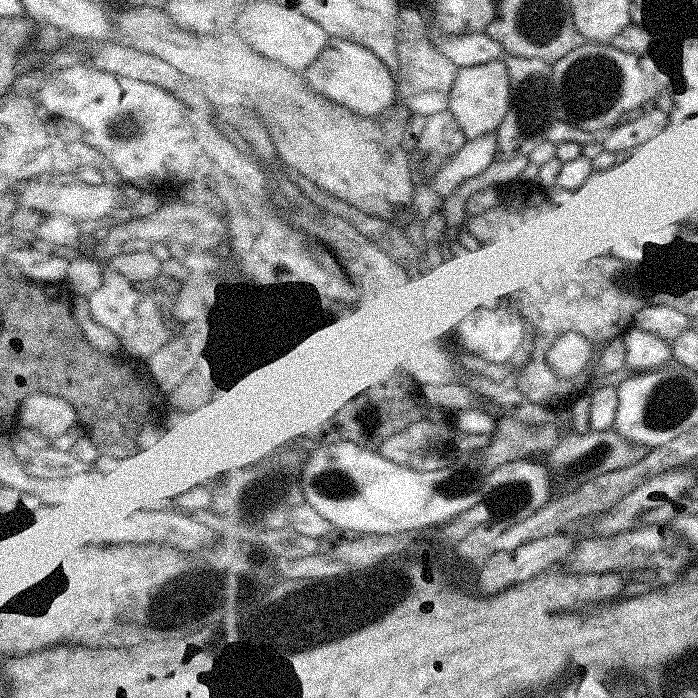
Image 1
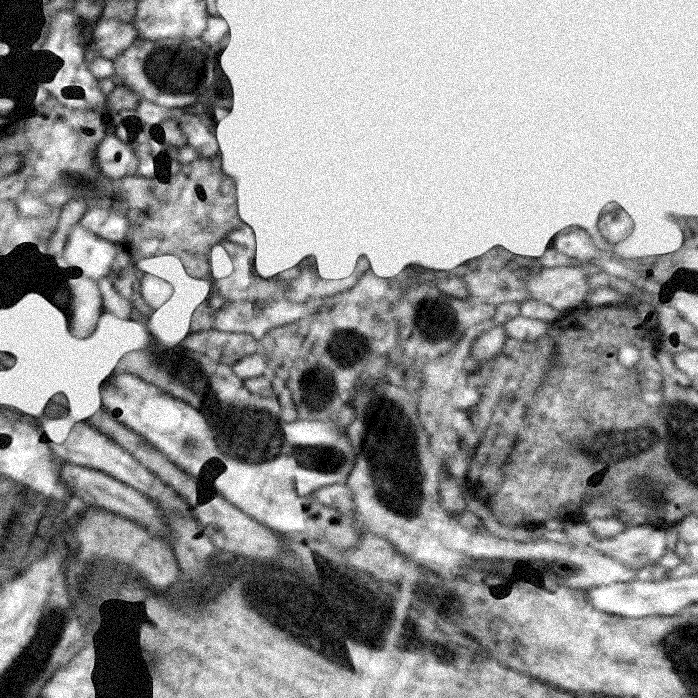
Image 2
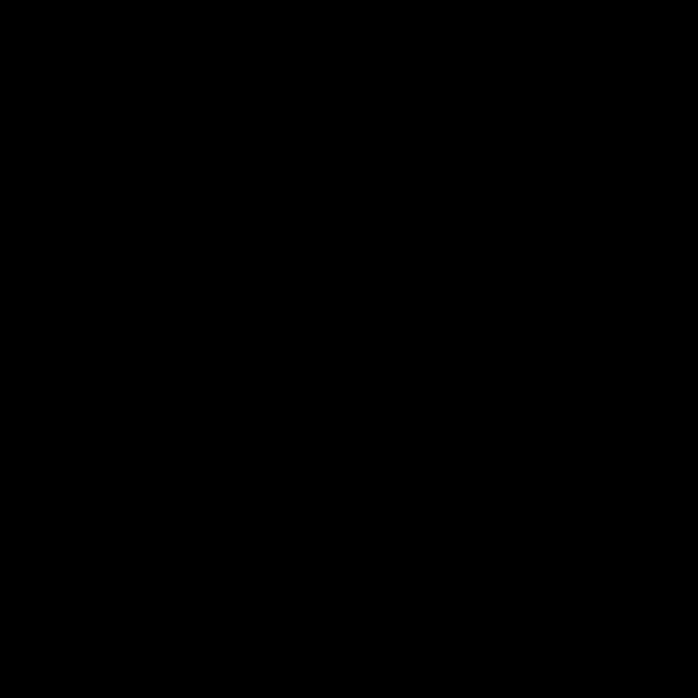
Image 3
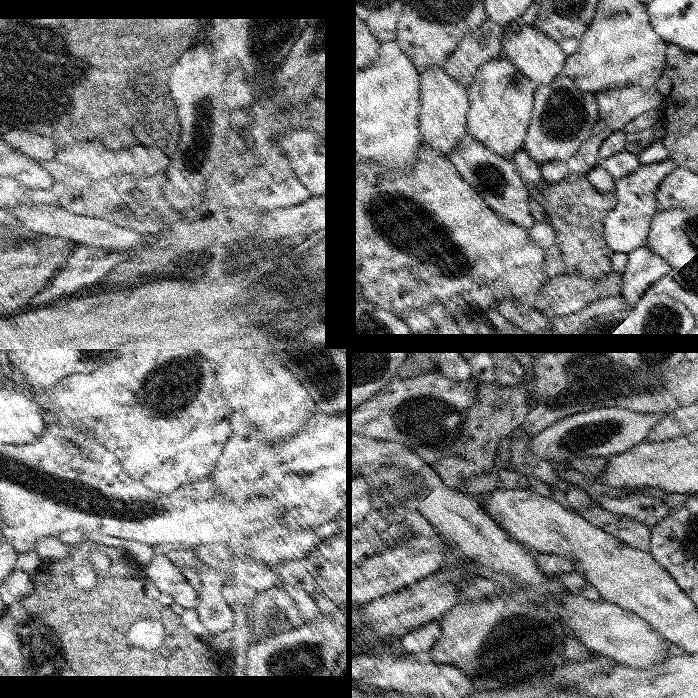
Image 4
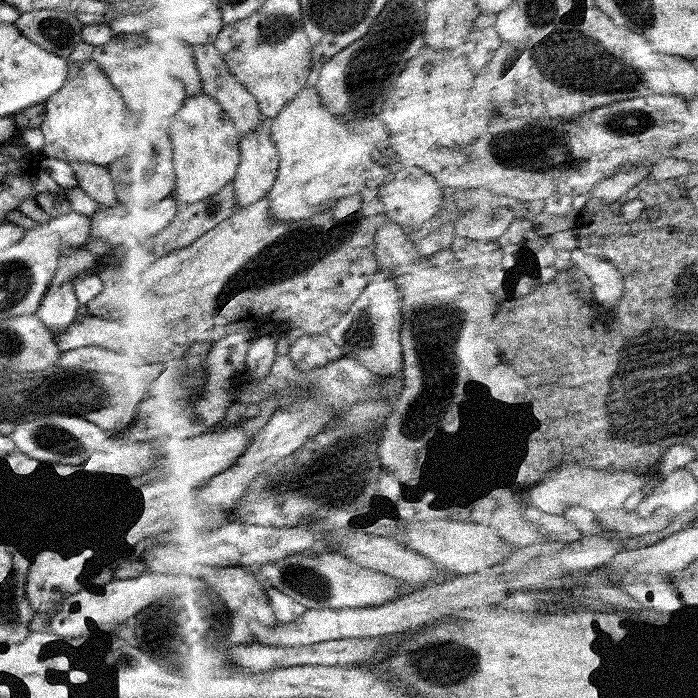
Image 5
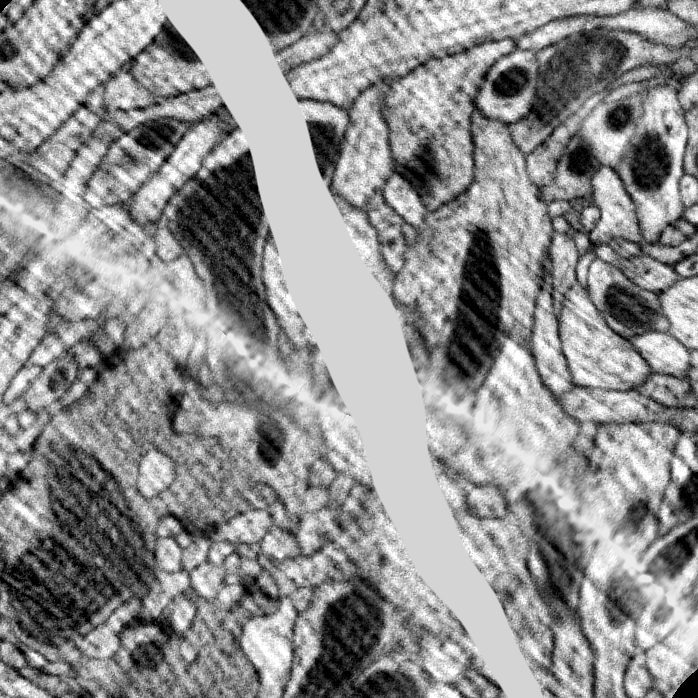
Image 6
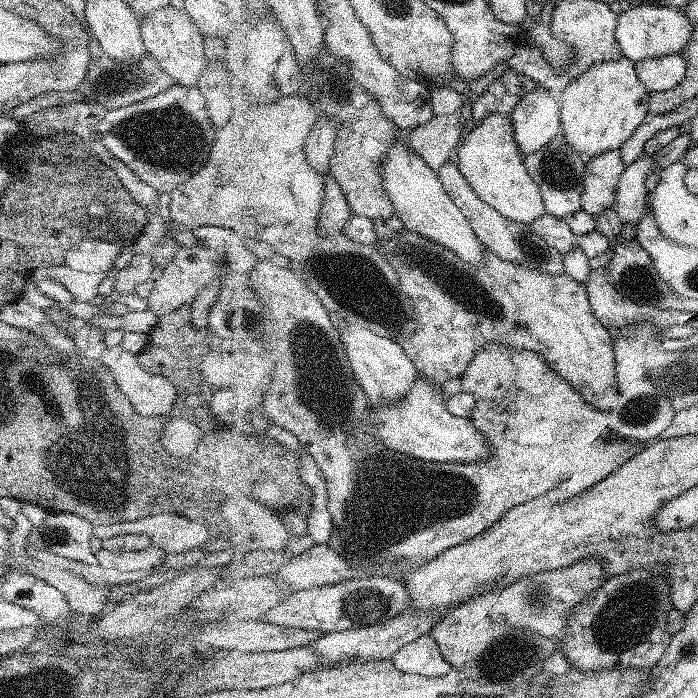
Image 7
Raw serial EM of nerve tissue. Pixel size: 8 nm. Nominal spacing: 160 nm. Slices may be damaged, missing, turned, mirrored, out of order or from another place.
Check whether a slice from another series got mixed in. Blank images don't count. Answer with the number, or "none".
none

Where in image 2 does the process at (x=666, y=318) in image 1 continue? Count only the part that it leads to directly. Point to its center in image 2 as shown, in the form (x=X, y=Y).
(x=102, y=223)

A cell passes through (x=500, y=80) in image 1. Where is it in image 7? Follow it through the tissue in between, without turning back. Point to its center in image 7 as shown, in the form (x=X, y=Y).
(x=488, y=160)

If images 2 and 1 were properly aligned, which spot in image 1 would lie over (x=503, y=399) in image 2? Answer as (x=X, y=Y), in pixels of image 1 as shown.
(x=153, y=336)

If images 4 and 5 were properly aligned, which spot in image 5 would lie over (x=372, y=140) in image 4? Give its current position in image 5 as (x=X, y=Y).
(x=333, y=166)

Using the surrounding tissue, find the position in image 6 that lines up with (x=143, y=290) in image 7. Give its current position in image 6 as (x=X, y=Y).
(x=226, y=557)

